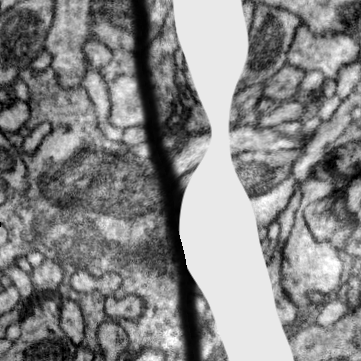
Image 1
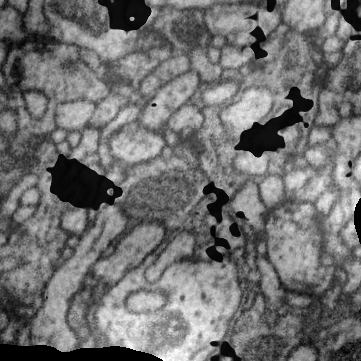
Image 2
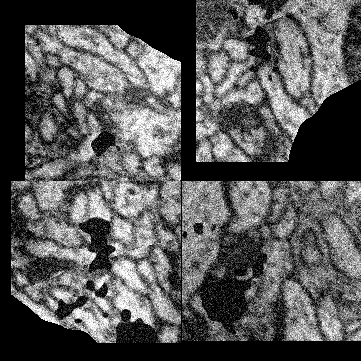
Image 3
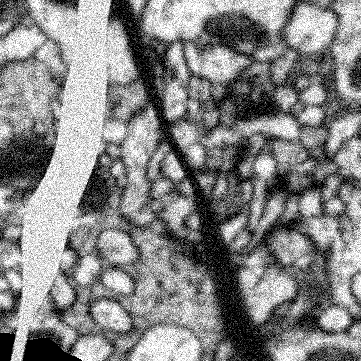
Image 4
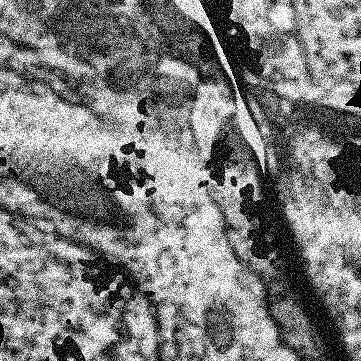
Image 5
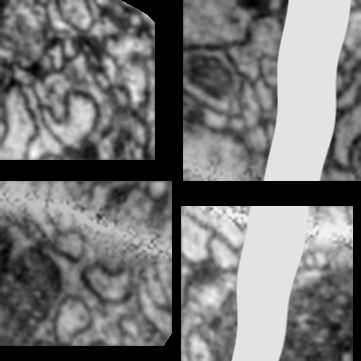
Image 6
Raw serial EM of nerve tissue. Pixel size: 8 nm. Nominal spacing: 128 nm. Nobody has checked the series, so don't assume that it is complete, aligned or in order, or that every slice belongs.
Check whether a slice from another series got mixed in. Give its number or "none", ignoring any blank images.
5

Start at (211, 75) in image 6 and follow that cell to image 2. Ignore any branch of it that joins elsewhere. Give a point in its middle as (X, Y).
(178, 91)

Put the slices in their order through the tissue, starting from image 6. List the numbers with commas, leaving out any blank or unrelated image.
6, 1, 4, 2, 3

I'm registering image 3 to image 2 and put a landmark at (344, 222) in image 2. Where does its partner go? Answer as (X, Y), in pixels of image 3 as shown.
(147, 67)

